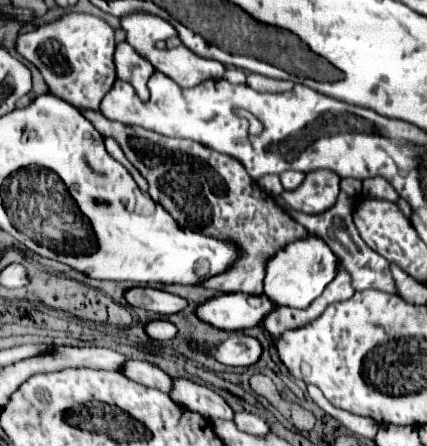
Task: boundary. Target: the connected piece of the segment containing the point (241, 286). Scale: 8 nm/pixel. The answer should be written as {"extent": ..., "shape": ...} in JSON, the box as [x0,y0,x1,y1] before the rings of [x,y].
{"extent":[83,111,307,295],"shape":[[[83,111],[83,115],[103,137],[113,137],[121,145],[127,159],[147,179],[151,199],[171,213],[181,227],[217,239],[237,241],[245,257],[237,261],[233,269],[215,275],[201,285],[223,293],[263,295],[265,257],[277,253],[277,249],[283,249],[287,243],[305,237],[307,229],[277,205],[277,201],[249,177],[237,159],[215,153],[189,139],[169,139],[143,127],[109,121],[99,111]]]}

